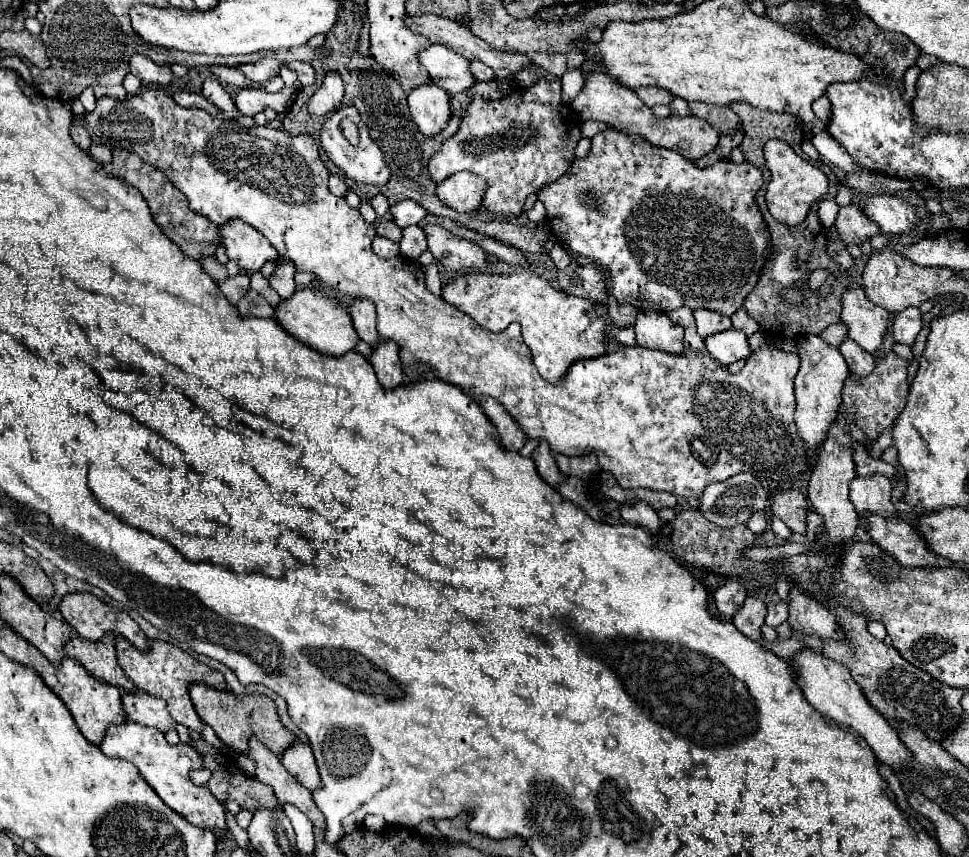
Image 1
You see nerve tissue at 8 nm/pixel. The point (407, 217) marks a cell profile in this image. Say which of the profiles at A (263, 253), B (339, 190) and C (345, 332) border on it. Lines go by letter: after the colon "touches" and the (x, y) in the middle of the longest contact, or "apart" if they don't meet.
A: apart
B: apart
C: apart

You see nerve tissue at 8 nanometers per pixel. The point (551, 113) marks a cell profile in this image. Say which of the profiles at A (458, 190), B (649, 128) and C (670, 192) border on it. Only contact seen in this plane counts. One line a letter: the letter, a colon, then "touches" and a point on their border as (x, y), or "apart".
A: touches (474, 174)
B: touches (575, 114)
C: touches (558, 177)

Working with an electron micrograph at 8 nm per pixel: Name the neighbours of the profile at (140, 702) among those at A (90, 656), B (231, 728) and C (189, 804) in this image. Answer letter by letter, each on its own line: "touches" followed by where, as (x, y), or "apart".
A: touches (131, 693)
B: apart
C: touches (146, 726)

